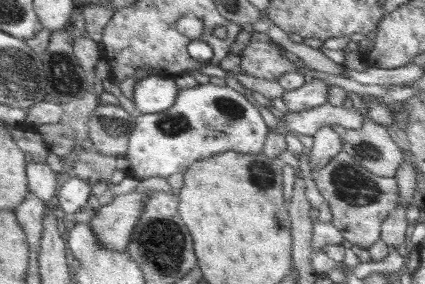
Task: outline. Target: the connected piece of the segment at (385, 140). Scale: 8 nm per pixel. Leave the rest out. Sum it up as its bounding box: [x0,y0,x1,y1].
[335,119,402,177]

